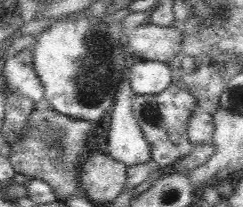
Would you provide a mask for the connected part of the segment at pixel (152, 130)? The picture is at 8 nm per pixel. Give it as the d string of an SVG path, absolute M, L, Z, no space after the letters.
M172 83L157 95L132 96L134 119L138 121L145 139L150 144L151 160L157 166L170 167L194 149L194 144L189 141L187 134L190 117L196 109L196 97L185 88Z

